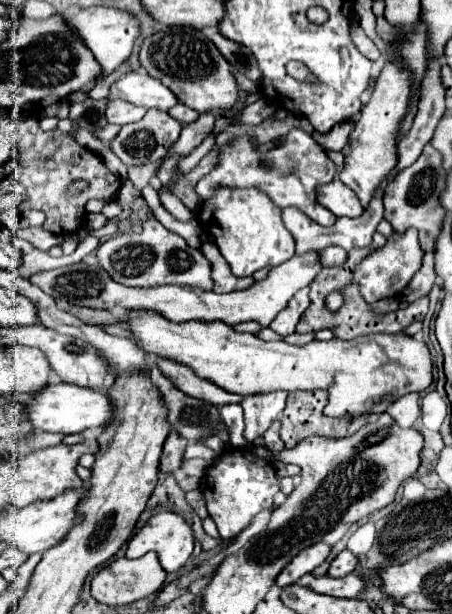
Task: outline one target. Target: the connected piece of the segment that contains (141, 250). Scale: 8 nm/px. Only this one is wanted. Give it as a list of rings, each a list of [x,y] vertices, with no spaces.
[[[148,218],[144,222],[142,234],[116,234],[104,240],[96,256],[110,278],[124,286],[152,288],[162,284],[178,284],[212,290],[214,284],[210,278],[210,262],[206,262],[204,254],[190,248],[182,236],[166,230],[156,218]]]

